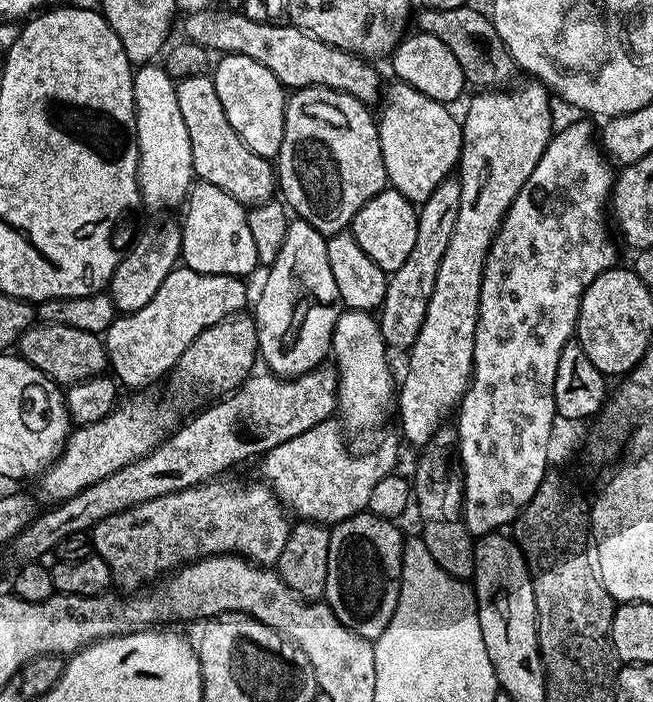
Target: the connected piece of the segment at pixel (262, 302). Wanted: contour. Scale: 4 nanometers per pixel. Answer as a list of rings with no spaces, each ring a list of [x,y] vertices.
[[[293,219],[288,226],[286,242],[282,242],[282,251],[278,253],[278,258],[274,258],[267,272],[264,289],[261,290],[260,297],[257,300],[255,297],[254,300],[254,319],[260,343],[259,359],[267,371],[277,376],[301,376],[311,368],[321,367],[325,363],[324,355],[329,355],[334,326],[342,311],[338,285],[334,283],[334,274],[330,274],[327,239],[305,220]]]

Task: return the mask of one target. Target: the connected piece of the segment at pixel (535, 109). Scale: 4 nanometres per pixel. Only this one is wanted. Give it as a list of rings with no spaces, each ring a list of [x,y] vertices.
[[[528,82],[521,88],[510,90],[484,90],[468,104],[468,113],[462,116],[464,137],[458,165],[458,179],[462,202],[458,202],[458,218],[454,222],[454,234],[450,234],[450,246],[446,246],[446,254],[442,254],[442,262],[438,266],[438,278],[434,278],[434,294],[430,294],[430,306],[426,306],[426,318],[422,322],[422,330],[418,330],[418,338],[407,349],[408,373],[398,384],[398,416],[400,412],[400,428],[404,436],[412,444],[427,446],[433,443],[434,437],[441,431],[444,419],[453,415],[468,385],[472,382],[474,366],[474,342],[478,326],[478,310],[482,294],[482,274],[484,263],[488,257],[490,246],[494,242],[496,232],[504,216],[510,210],[514,198],[518,198],[518,190],[526,186],[526,178],[534,174],[534,166],[542,158],[546,146],[554,135],[552,128],[552,104],[548,101],[550,92],[539,82]]]

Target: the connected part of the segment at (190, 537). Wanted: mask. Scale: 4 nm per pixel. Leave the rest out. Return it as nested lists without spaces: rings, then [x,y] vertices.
[[[209,482],[207,484],[197,484],[194,488],[187,488],[181,492],[171,492],[165,496],[159,496],[153,500],[147,500],[141,504],[135,504],[132,508],[128,508],[124,512],[119,512],[113,516],[102,518],[96,525],[90,529],[92,538],[92,546],[95,555],[101,556],[106,562],[106,566],[110,566],[110,574],[112,575],[112,583],[120,590],[135,590],[161,579],[165,574],[171,573],[173,570],[185,565],[191,564],[193,560],[203,560],[206,556],[227,556],[235,554],[243,556],[245,560],[251,560],[253,564],[261,566],[275,565],[276,559],[282,554],[282,546],[286,546],[286,538],[290,531],[289,513],[286,511],[283,504],[277,500],[272,492],[272,489],[263,482],[257,484],[232,484],[227,488],[226,485],[220,484],[224,482]]]

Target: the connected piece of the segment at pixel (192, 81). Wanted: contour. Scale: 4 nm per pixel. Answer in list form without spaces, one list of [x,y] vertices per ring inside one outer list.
[[[187,76],[176,81],[176,97],[178,111],[190,133],[193,177],[218,186],[218,190],[226,190],[230,198],[245,206],[264,204],[273,199],[278,192],[273,161],[267,156],[254,154],[254,150],[250,150],[250,146],[238,138],[234,126],[230,126],[230,118],[226,118],[226,110],[222,110],[222,101],[218,98],[212,76]]]

